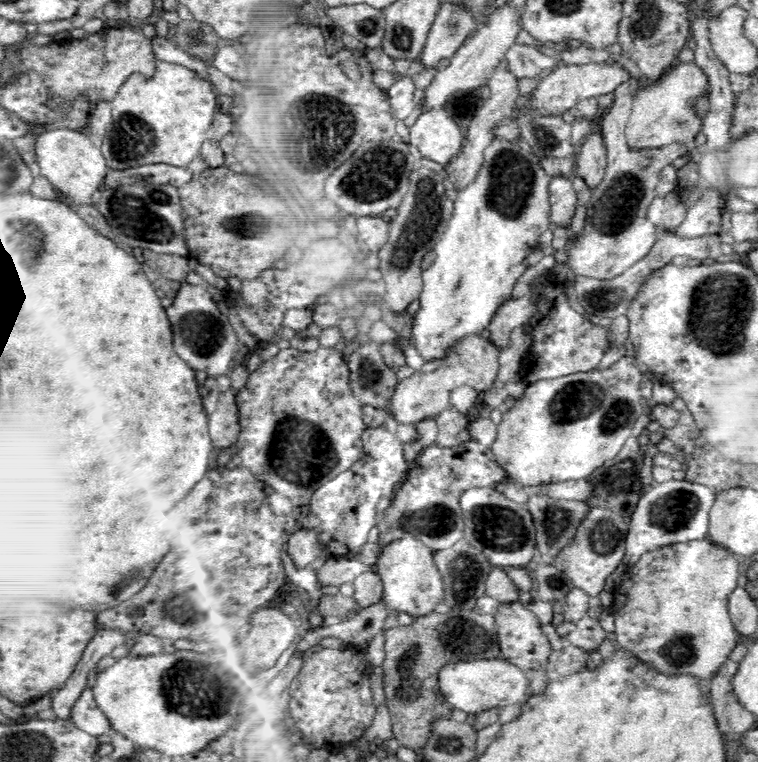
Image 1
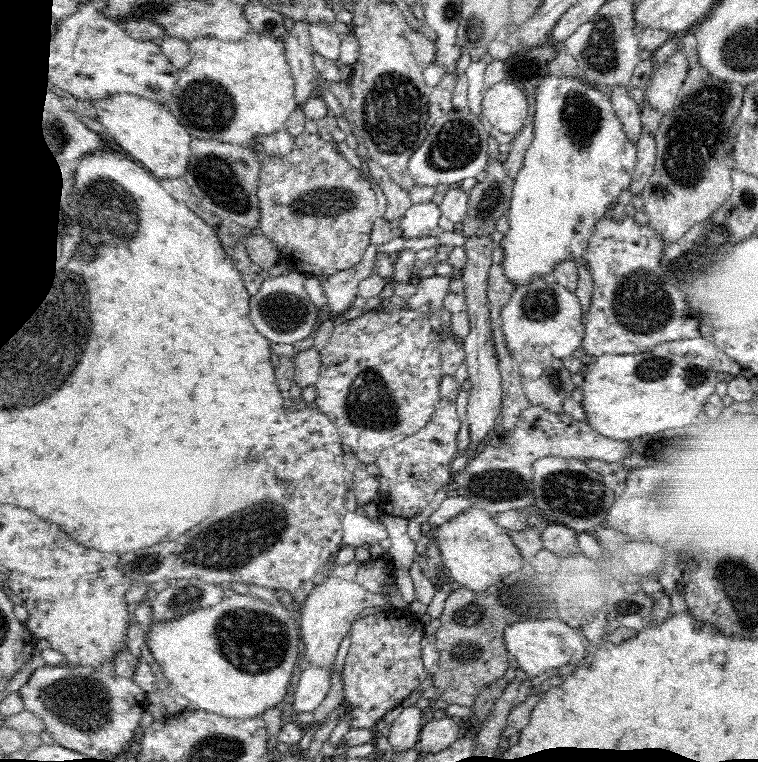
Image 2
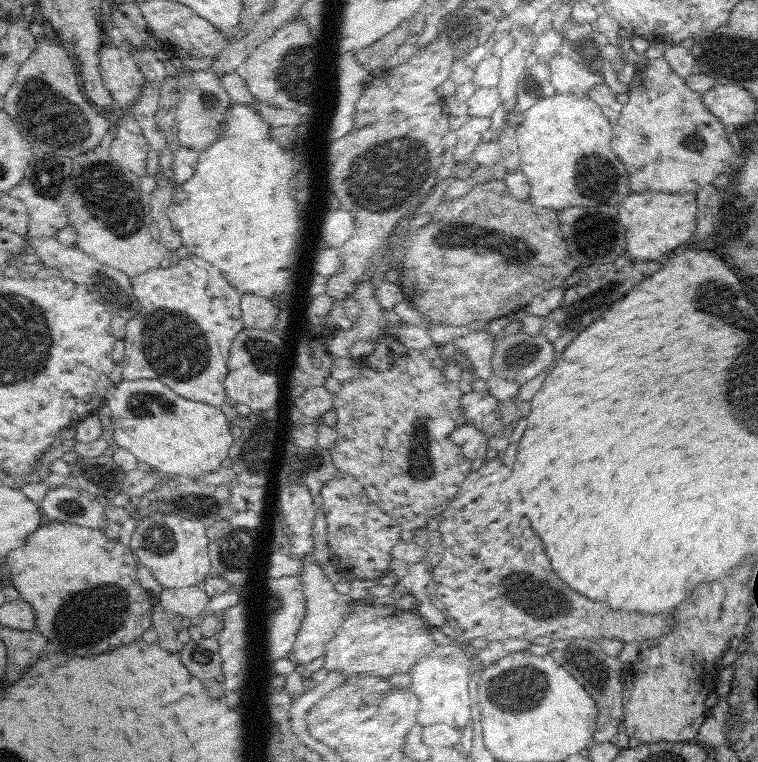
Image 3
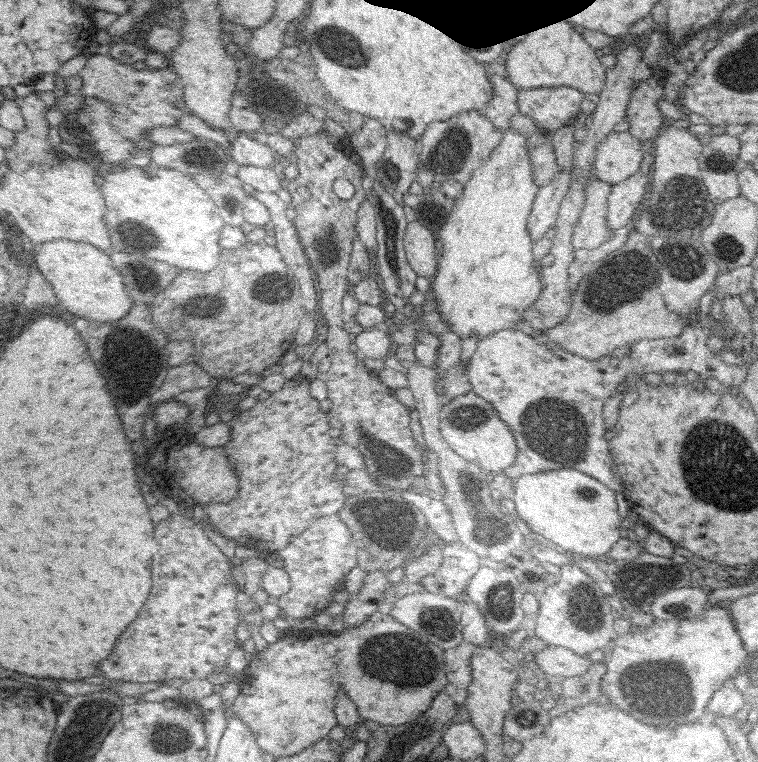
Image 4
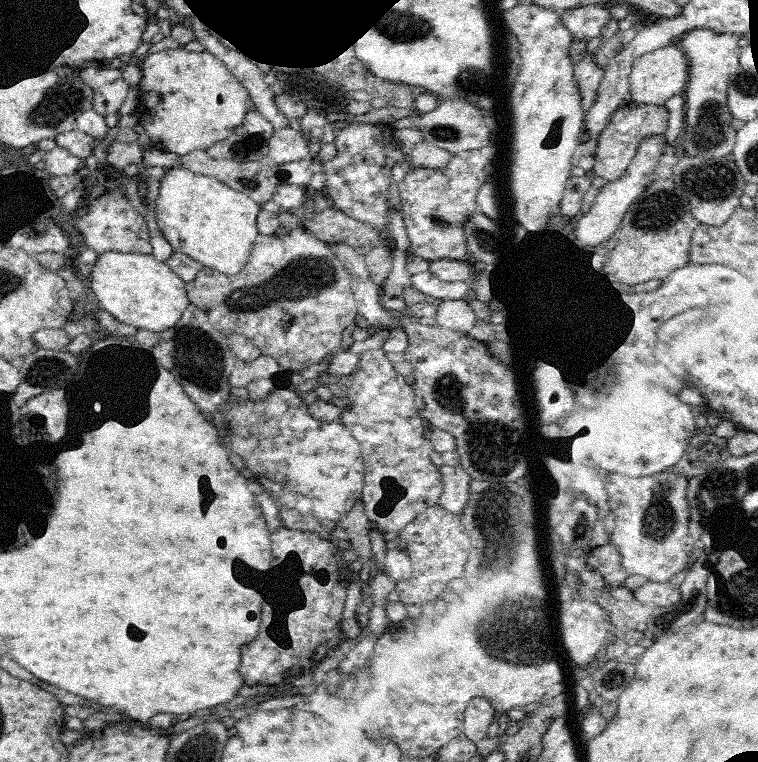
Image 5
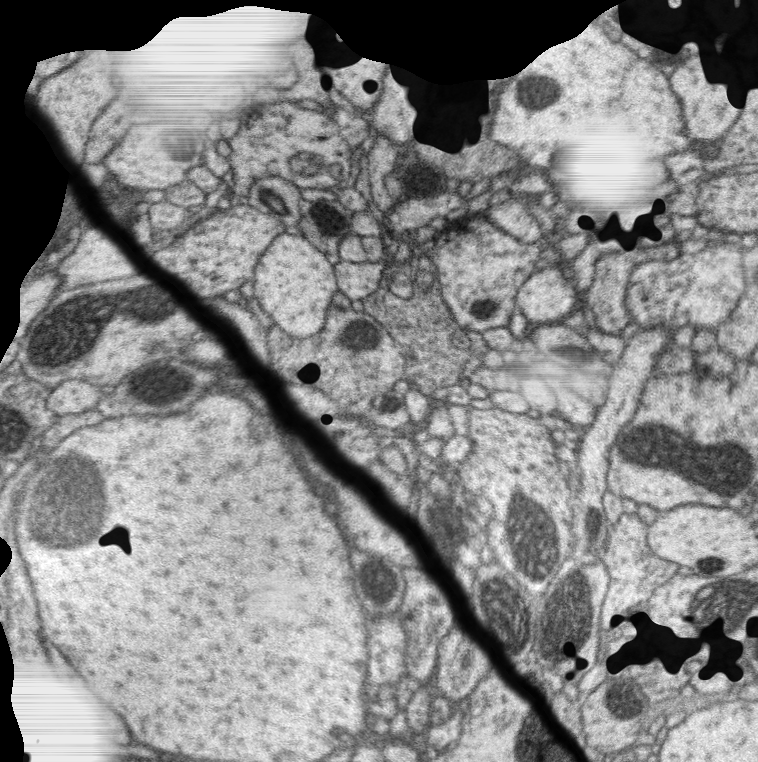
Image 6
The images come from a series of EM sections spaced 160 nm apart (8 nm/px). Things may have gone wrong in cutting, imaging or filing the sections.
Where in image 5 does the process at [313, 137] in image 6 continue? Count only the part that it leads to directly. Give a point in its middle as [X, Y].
[189, 101]

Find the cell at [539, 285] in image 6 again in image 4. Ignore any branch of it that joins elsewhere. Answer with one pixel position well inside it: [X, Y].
[419, 245]

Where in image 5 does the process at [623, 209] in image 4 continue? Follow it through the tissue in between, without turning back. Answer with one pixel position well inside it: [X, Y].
[594, 228]

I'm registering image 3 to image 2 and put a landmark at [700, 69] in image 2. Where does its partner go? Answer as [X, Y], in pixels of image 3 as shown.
[120, 149]

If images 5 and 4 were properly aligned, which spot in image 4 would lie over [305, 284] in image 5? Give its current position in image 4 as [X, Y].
[275, 303]

